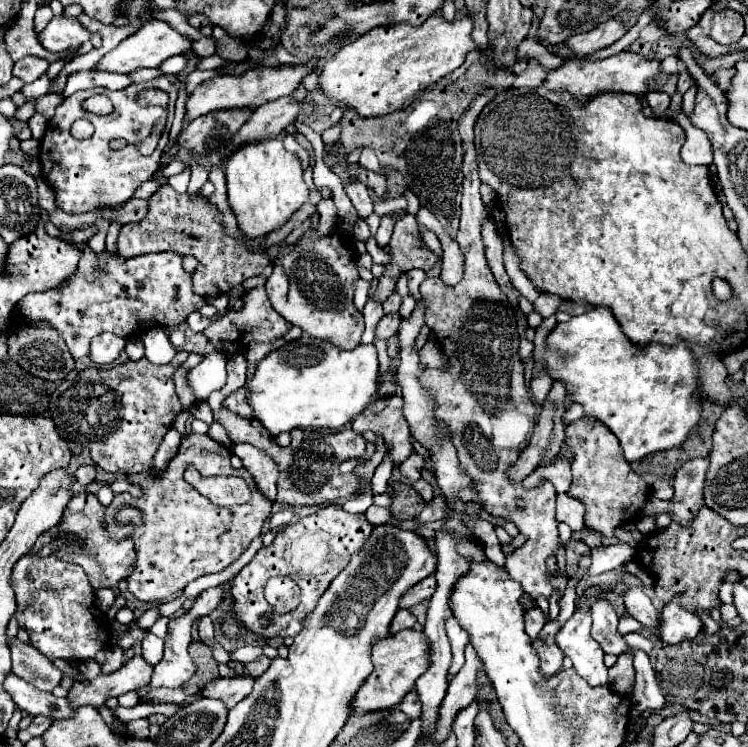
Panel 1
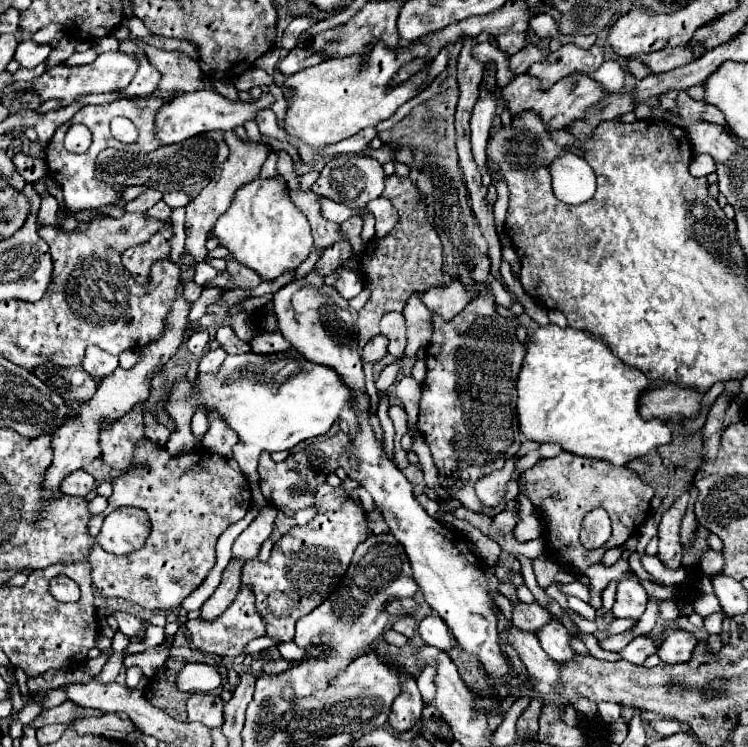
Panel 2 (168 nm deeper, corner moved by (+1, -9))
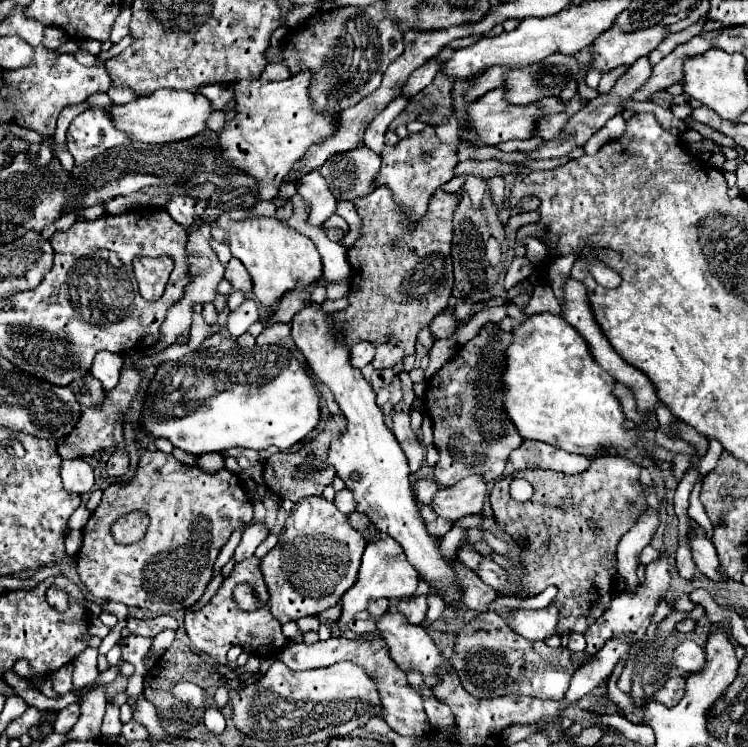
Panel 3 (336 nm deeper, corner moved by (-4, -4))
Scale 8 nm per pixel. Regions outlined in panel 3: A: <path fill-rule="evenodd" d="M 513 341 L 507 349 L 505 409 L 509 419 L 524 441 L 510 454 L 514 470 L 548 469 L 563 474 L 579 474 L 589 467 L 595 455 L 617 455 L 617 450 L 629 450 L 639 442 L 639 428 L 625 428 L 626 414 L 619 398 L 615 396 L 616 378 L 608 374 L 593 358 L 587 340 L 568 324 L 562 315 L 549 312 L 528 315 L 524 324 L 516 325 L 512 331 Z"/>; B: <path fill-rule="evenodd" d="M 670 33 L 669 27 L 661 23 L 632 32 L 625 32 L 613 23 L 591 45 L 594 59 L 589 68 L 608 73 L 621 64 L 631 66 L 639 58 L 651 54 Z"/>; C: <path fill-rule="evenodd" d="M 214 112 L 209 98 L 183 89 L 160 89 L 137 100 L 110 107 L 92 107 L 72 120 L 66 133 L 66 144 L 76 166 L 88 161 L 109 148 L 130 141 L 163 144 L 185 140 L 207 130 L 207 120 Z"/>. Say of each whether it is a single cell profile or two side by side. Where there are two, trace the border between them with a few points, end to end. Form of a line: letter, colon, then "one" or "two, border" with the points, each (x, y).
A: two, border (524, 439), (545, 441), (573, 454), (591, 457)
B: one
C: two, border (110, 107), (110, 115), (114, 123), (130, 140)

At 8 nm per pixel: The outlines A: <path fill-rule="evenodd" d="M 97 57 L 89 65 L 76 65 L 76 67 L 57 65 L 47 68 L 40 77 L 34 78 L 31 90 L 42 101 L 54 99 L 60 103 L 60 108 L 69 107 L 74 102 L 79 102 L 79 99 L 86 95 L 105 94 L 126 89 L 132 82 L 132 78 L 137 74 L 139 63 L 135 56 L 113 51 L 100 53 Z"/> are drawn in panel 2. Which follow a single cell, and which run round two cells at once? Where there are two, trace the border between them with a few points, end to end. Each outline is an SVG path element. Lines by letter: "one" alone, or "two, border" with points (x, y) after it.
A: one

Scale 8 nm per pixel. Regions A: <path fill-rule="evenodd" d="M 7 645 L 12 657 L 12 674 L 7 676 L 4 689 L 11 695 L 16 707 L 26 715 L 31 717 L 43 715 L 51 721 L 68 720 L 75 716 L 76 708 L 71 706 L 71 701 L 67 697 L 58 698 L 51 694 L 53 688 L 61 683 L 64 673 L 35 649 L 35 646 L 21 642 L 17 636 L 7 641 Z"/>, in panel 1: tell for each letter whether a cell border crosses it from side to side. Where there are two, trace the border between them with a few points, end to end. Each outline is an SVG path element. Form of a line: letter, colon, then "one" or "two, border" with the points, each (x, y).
A: two, border (12, 673), (14, 672), (36, 688), (50, 693)

